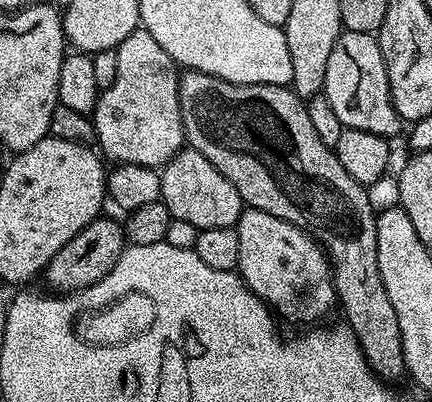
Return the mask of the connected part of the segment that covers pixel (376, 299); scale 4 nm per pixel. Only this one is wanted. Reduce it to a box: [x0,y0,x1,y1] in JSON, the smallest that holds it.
[179,70,407,382]

